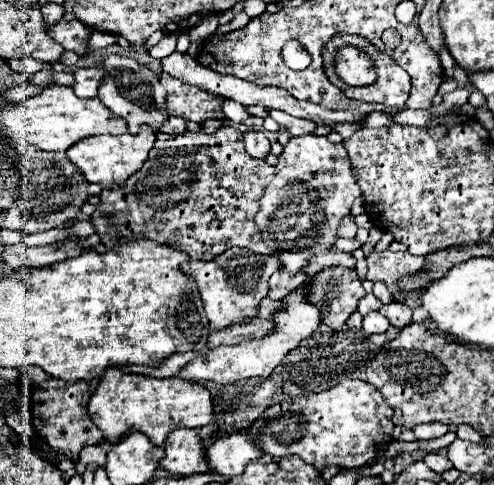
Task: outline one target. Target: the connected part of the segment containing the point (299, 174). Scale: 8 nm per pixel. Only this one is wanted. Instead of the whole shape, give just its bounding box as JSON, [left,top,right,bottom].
[256,133,360,271]

